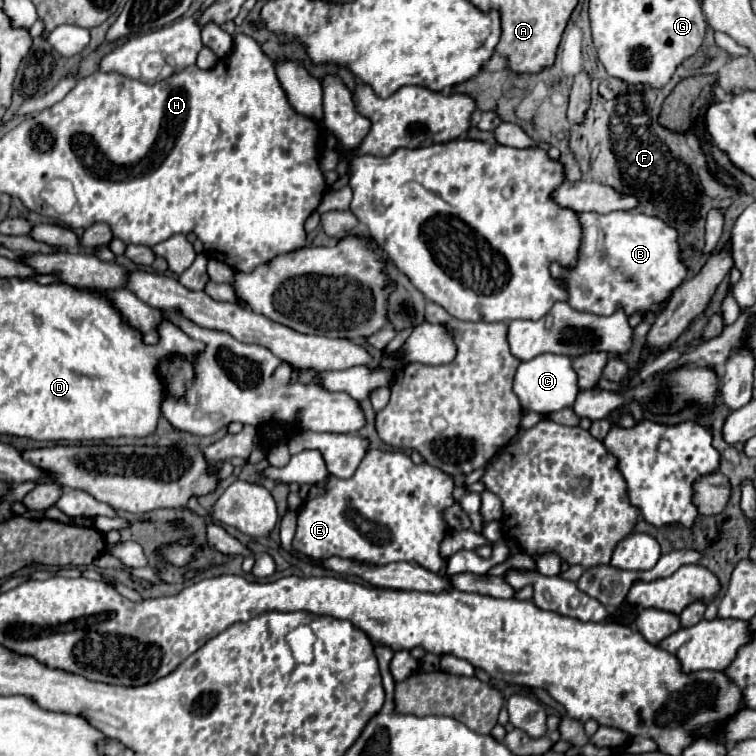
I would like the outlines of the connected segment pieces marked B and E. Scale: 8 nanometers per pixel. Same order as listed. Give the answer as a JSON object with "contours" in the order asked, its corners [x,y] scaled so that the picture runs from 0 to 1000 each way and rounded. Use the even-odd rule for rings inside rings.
{"contours":[[[[832,278],[832,280],[808,280],[808,283],[787,283],[787,280],[771,280],[766,283],[771,296],[771,315],[769,315],[769,331],[766,331],[766,347],[761,354],[742,354],[739,349],[729,349],[731,365],[745,365],[747,376],[753,381],[753,402],[755,407],[766,413],[782,413],[782,415],[811,415],[824,405],[829,418],[837,418],[840,413],[853,418],[856,413],[869,415],[877,413],[882,399],[888,397],[890,386],[906,373],[911,352],[901,344],[903,333],[898,325],[898,310],[890,299],[880,296],[874,288],[861,288],[856,283]]],[[[491,595],[464,632],[454,635],[438,627],[427,640],[430,651],[401,667],[401,675],[396,675],[393,680],[393,704],[388,712],[388,725],[422,741],[446,735],[464,738],[488,749],[509,749],[517,743],[538,741],[570,757],[583,757],[591,746],[591,738],[583,733],[583,717],[597,701],[586,685],[586,677],[602,664],[599,646],[599,632],[586,622],[567,616],[565,611],[549,614],[544,603],[530,595]]]]}

